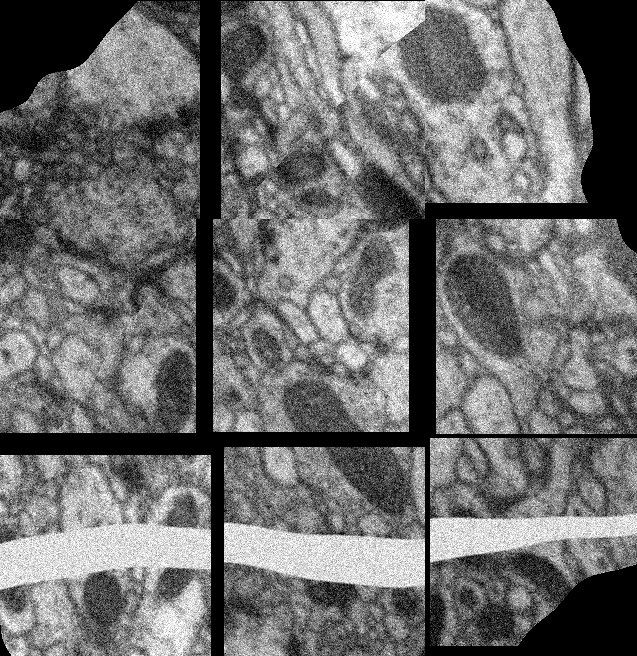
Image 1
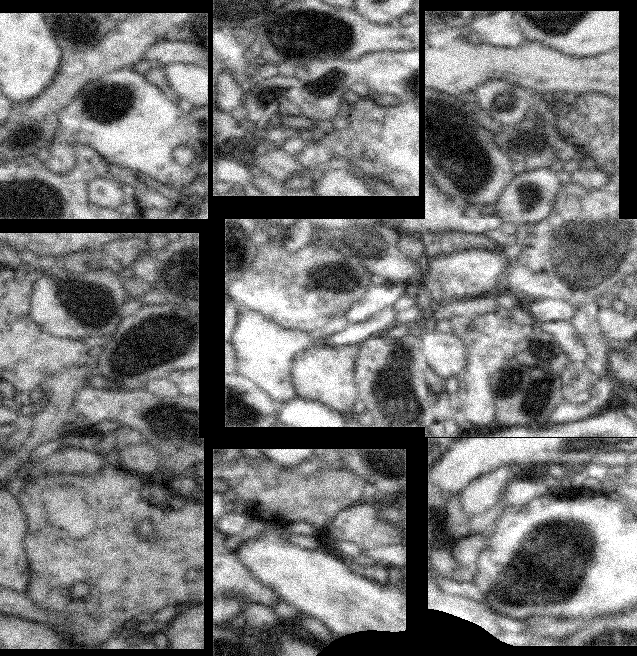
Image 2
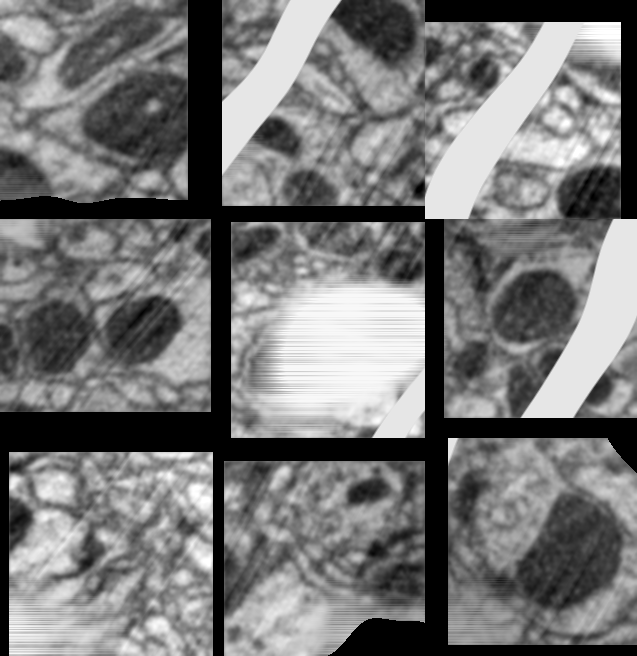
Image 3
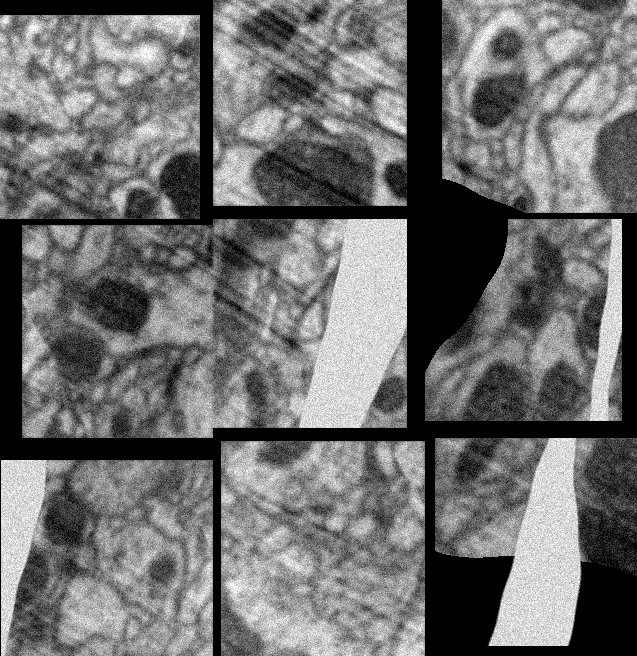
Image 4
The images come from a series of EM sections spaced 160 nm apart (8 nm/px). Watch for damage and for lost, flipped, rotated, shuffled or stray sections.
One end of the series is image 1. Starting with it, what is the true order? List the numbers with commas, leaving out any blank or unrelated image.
1, 2, 3, 4

